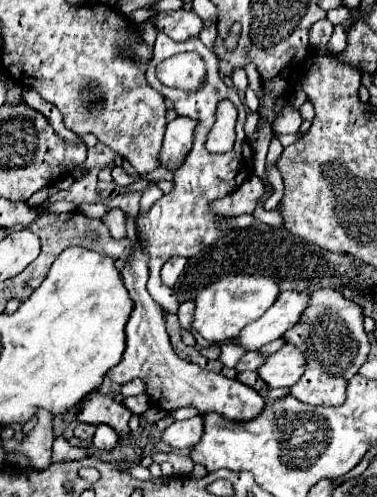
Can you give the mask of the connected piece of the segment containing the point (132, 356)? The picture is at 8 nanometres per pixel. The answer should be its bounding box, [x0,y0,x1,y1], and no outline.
[107,214,265,422]

